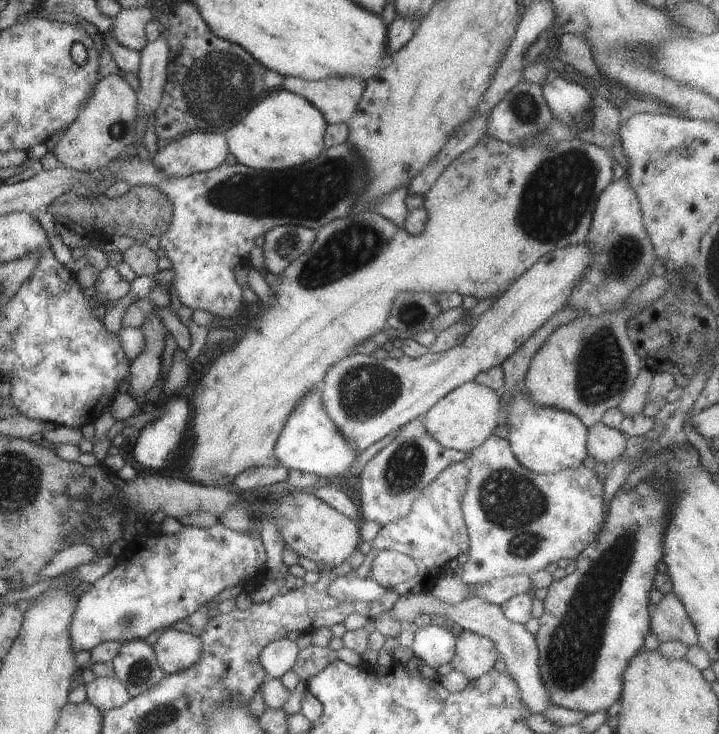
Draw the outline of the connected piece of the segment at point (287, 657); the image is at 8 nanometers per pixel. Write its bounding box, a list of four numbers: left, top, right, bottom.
[258,637,298,679]

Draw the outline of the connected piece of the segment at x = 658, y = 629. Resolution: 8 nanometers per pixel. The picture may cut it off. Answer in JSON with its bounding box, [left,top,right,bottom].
[649,592,695,647]

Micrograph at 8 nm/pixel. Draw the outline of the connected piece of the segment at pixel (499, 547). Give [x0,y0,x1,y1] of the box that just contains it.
[460,435,605,584]

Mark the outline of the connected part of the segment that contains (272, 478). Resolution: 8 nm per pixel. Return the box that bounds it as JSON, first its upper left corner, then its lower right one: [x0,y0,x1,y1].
[232,465,289,491]

